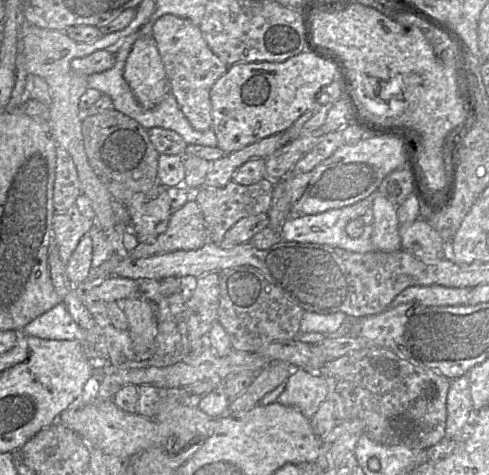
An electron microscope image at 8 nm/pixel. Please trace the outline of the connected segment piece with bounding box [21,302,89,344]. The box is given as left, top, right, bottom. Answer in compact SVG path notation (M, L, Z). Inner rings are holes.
M62 302L28 323L21 332L42 339L79 340L89 344L87 332L74 321Z

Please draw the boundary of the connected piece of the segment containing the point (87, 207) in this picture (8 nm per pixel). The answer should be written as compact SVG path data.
M80 194L65 212L56 212L52 220L53 242L66 265L80 240L95 225L95 212L90 199Z

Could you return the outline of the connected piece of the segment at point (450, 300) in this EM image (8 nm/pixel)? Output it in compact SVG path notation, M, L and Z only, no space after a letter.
M441 285L410 286L403 290L386 309L392 309L409 302L419 302L425 306L466 305L471 289Z

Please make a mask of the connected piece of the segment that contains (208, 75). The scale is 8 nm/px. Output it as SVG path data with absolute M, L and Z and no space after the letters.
M165 14L153 25L152 37L162 59L169 90L190 125L198 131L212 127L210 91L213 84L227 71L223 63L207 46L199 26L172 14Z

